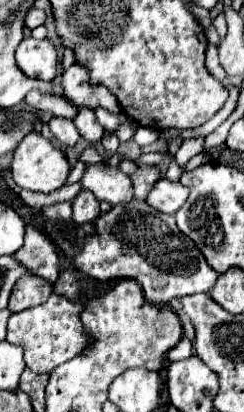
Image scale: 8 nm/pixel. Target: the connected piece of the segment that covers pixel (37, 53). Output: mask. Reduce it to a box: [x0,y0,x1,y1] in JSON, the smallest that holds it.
[16,37,58,81]

